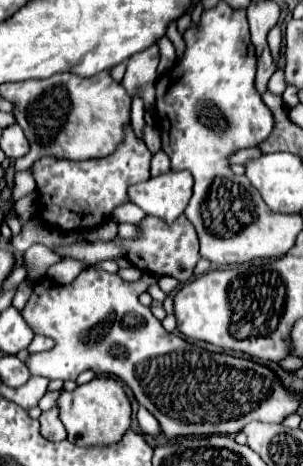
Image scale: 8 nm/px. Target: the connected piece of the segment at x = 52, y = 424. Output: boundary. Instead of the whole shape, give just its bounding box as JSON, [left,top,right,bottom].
[39,407,67,441]

